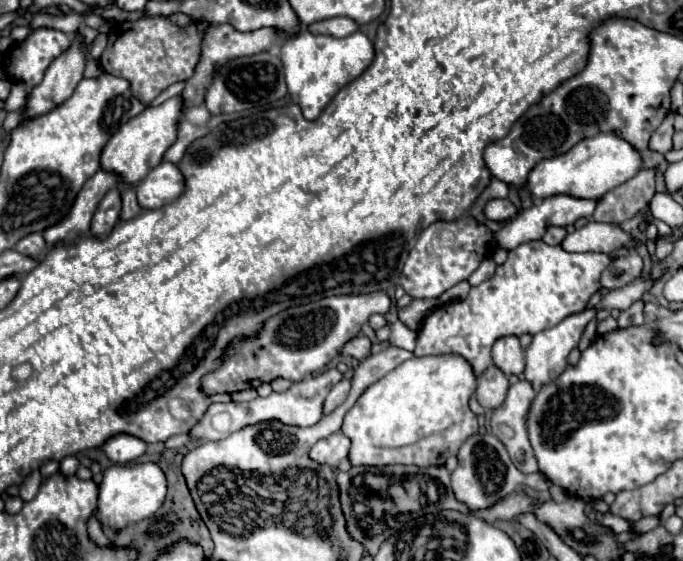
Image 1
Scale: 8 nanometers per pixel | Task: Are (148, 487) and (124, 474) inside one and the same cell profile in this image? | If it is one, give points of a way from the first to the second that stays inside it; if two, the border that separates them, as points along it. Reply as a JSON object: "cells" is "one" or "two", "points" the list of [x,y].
{"cells":"one","points":[[135,489]]}

